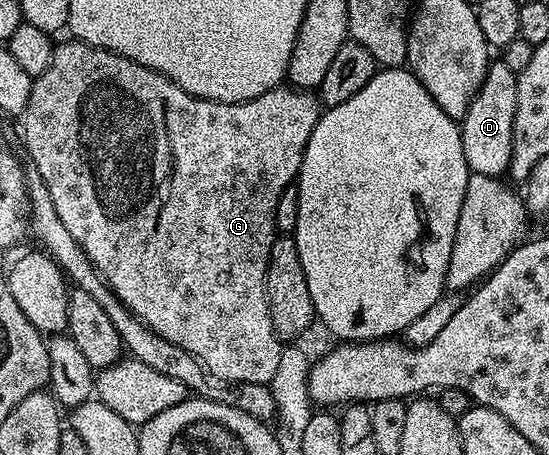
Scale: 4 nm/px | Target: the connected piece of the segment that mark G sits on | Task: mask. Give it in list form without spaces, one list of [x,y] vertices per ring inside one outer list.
[[[67,41],[62,43],[61,46],[59,43],[53,49],[52,59],[46,68],[46,72],[42,72],[42,76],[34,79],[32,91],[30,92],[30,100],[26,104],[22,115],[22,121],[24,121],[24,150],[28,153],[29,160],[32,161],[30,163],[31,169],[36,170],[38,176],[42,176],[42,184],[46,184],[46,192],[50,192],[50,200],[54,200],[54,208],[58,212],[58,220],[62,220],[62,224],[66,224],[70,236],[74,236],[74,240],[78,240],[78,244],[86,252],[86,256],[94,264],[96,271],[104,277],[104,283],[118,296],[118,300],[122,300],[125,308],[130,313],[136,315],[137,318],[143,320],[151,330],[158,332],[158,336],[162,336],[162,340],[170,340],[170,344],[178,344],[178,348],[186,348],[186,352],[190,352],[190,356],[197,358],[204,365],[205,370],[209,370],[215,378],[220,378],[223,382],[271,383],[274,372],[278,372],[278,356],[282,349],[282,340],[274,332],[274,324],[270,320],[270,308],[268,307],[268,297],[266,296],[266,288],[264,287],[266,284],[268,261],[270,260],[270,248],[272,247],[272,241],[278,237],[276,209],[278,208],[278,200],[282,196],[282,192],[286,192],[286,188],[293,185],[300,177],[302,156],[306,152],[306,144],[310,140],[310,132],[314,132],[314,124],[318,124],[322,113],[322,103],[319,97],[307,90],[298,90],[287,84],[281,84],[274,87],[270,92],[266,92],[254,100],[246,100],[245,102],[215,102],[214,100],[206,100],[205,98],[195,98],[190,92],[178,88],[178,84],[174,84],[166,76],[162,76],[158,72],[154,72],[134,60],[124,58],[121,54],[115,54],[114,52],[103,50],[97,46],[91,46],[85,42]]]

